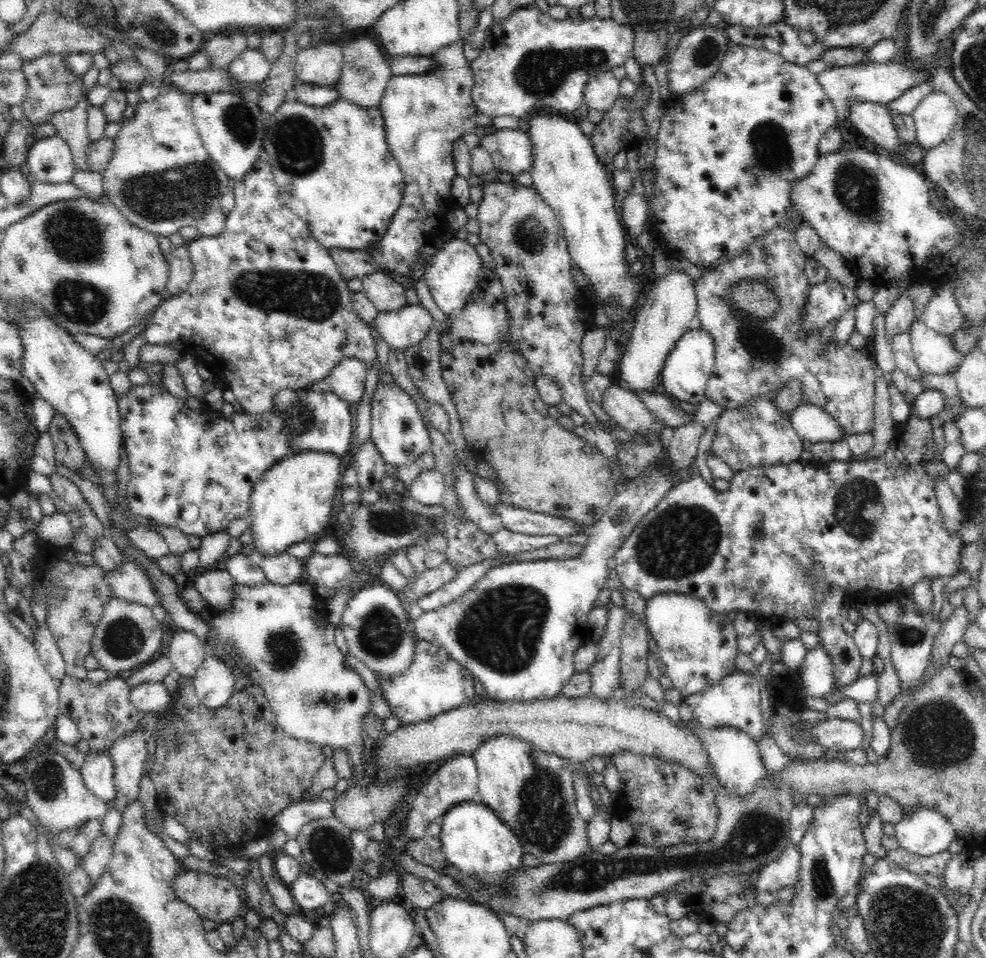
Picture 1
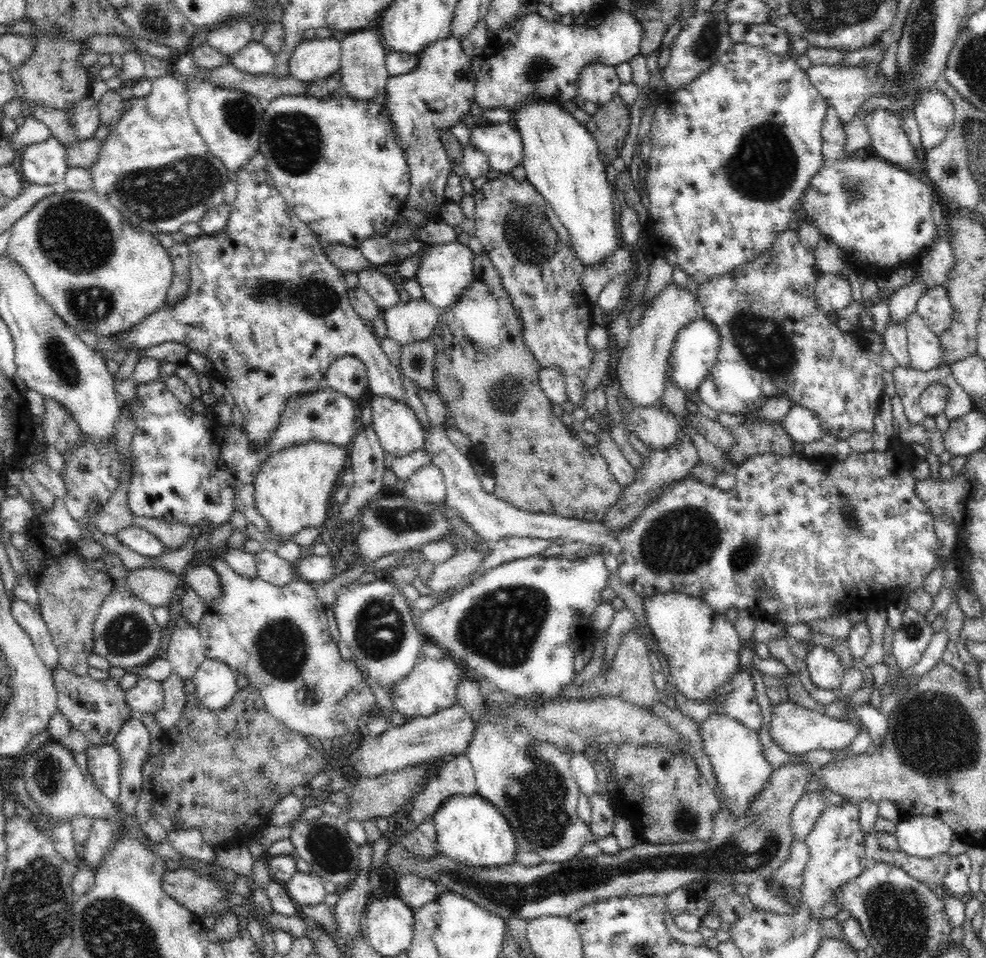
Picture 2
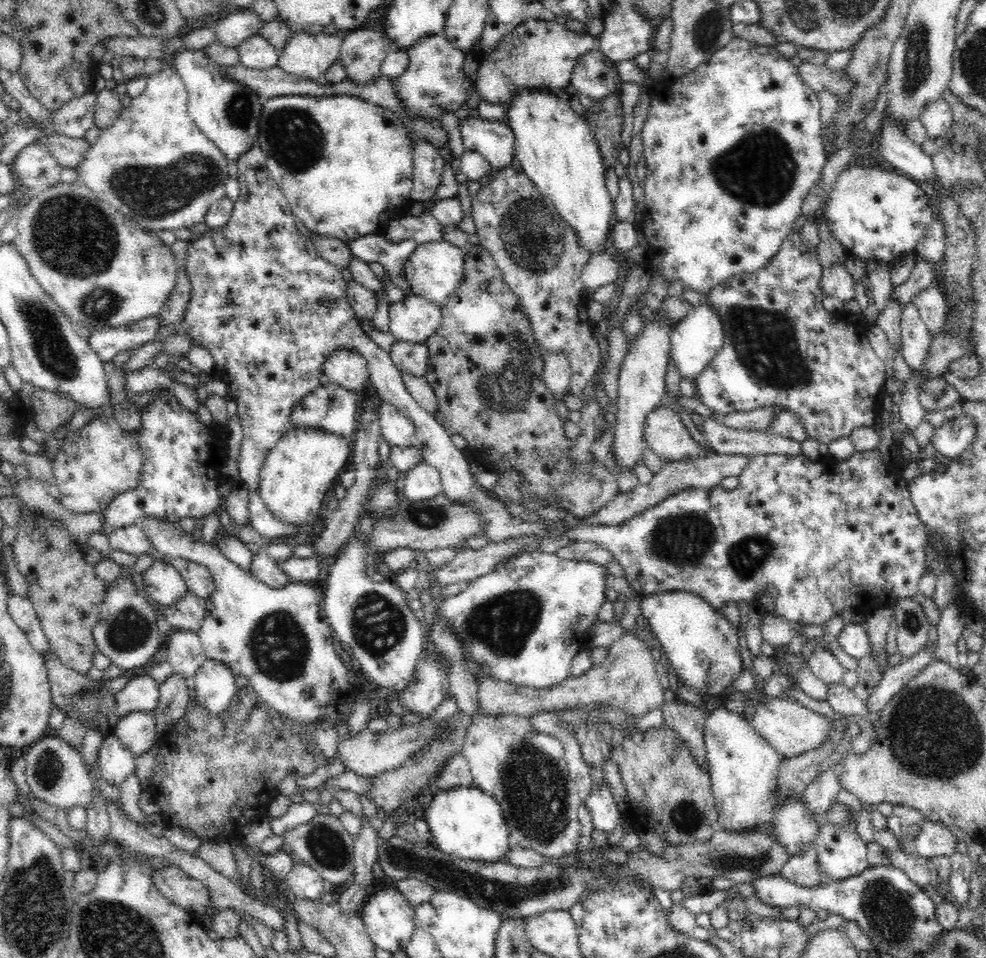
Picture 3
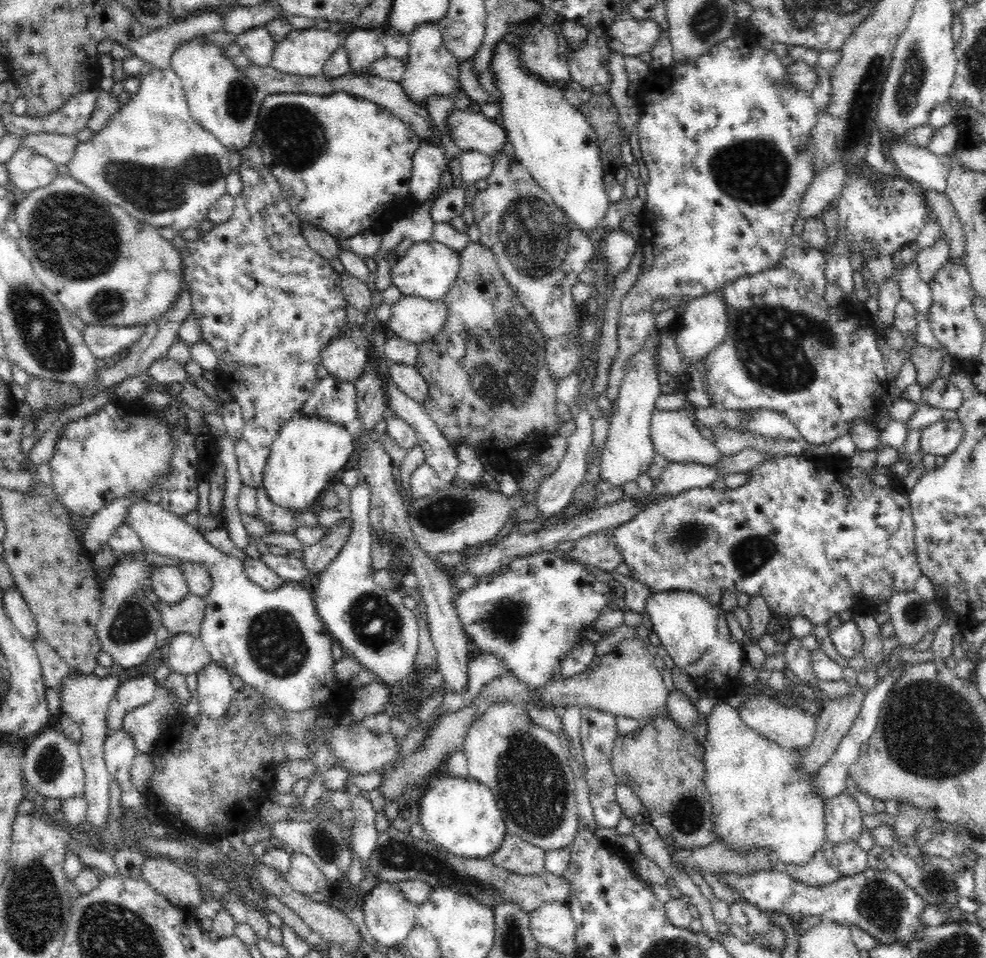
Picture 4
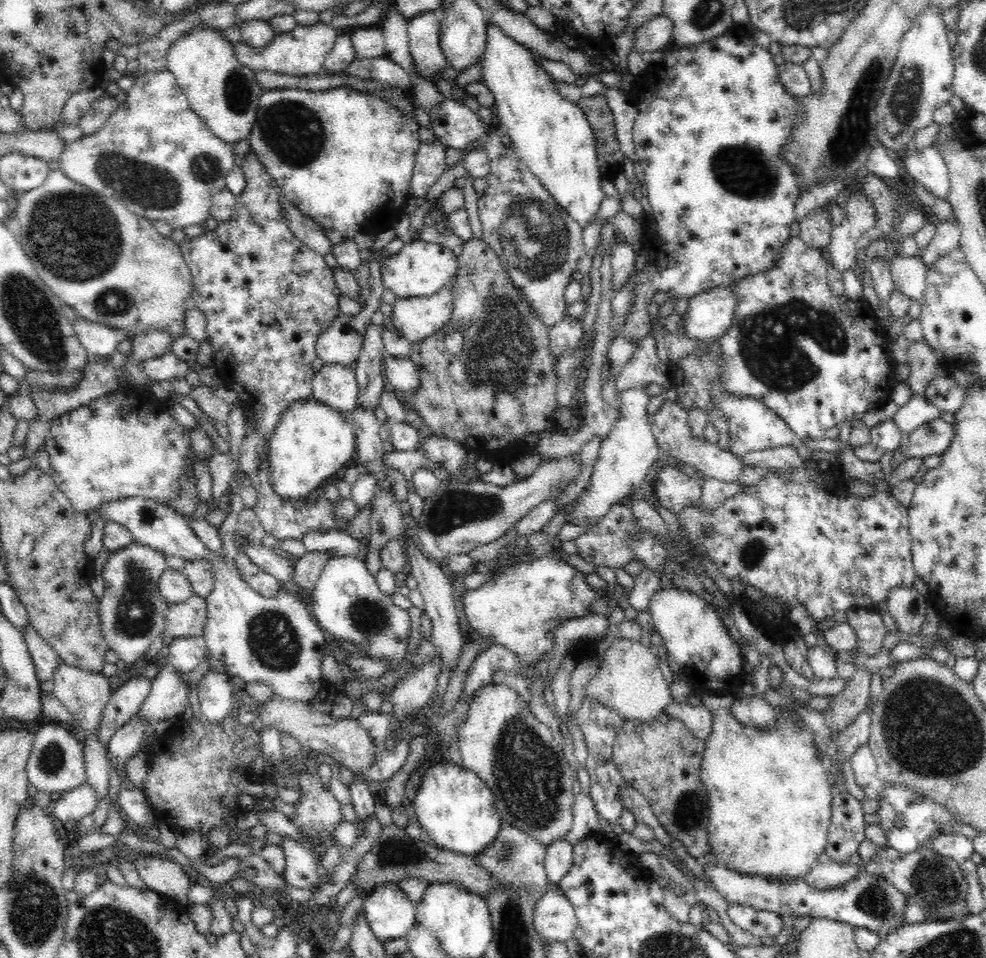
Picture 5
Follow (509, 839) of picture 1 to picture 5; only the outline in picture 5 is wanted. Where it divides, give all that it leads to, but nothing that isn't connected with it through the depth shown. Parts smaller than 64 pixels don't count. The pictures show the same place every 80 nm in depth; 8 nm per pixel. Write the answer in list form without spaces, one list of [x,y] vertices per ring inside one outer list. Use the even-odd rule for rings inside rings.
[[[444,759],[430,764],[421,779],[414,809],[425,838],[436,847],[468,857],[480,854],[496,838],[501,827],[498,803],[490,787],[470,769]]]

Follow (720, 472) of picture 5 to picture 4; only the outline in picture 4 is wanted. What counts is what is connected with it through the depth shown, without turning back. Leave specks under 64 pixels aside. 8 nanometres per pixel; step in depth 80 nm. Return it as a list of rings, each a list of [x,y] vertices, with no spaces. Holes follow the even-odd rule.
[[[684,406],[671,411],[654,410],[650,420],[650,437],[656,452],[672,463],[714,467],[726,456],[716,447],[716,443],[700,434]]]

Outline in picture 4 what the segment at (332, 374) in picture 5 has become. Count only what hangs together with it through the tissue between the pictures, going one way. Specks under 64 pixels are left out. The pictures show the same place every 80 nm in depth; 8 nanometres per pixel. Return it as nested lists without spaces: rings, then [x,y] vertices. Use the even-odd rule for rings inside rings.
[[[328,373],[324,378],[318,379],[300,411],[306,415],[320,415],[346,427],[358,417],[357,386],[352,381]]]

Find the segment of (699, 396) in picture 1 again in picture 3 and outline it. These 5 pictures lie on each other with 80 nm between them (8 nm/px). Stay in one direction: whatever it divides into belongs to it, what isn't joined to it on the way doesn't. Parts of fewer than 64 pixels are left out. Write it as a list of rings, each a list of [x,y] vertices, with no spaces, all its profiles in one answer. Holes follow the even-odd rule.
[[[702,300],[702,304],[692,307],[686,314],[686,318],[670,332],[670,355],[681,378],[688,378],[688,380],[697,378],[722,348],[724,337],[722,320],[708,301]]]

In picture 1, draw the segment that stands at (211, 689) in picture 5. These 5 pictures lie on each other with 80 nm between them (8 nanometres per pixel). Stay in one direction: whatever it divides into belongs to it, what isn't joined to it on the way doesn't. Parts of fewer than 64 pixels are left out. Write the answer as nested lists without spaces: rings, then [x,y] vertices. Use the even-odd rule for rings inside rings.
[[[206,657],[193,677],[199,702],[210,709],[220,709],[237,693],[233,671],[215,657]]]

